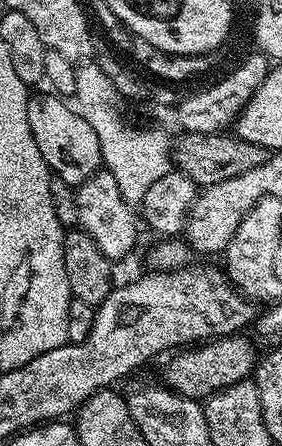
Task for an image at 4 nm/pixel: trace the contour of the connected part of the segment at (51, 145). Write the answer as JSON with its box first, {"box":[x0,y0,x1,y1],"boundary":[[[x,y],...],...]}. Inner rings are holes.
{"box":[26,94,102,187],"boundary":[[[31,94],[26,117],[45,166],[71,187],[77,187],[101,168],[102,157],[98,135],[84,117],[70,110],[68,103],[54,95]]]}

